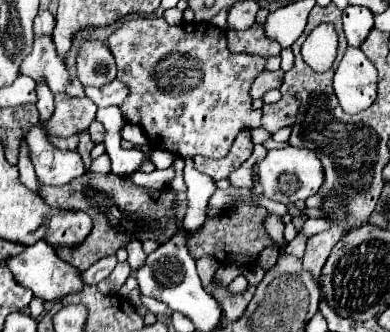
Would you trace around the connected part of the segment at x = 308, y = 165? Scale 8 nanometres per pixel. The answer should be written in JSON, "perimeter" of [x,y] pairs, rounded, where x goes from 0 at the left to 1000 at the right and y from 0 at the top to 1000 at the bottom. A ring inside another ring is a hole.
{"perimeter":[[[733,440],[733,446],[718,446],[718,452],[692,452],[682,464],[682,476],[672,488],[662,488],[667,500],[667,554],[672,554],[672,572],[677,572],[677,590],[708,602],[708,608],[728,608],[728,614],[749,614],[769,596],[790,596],[800,584],[810,584],[831,548],[831,506],[826,506],[826,488],[821,476],[790,452],[790,446],[754,446],[754,440]],[[738,530],[738,536],[759,536],[764,548],[764,572],[749,584],[749,590],[733,590],[728,572],[723,572],[723,536]]]}

